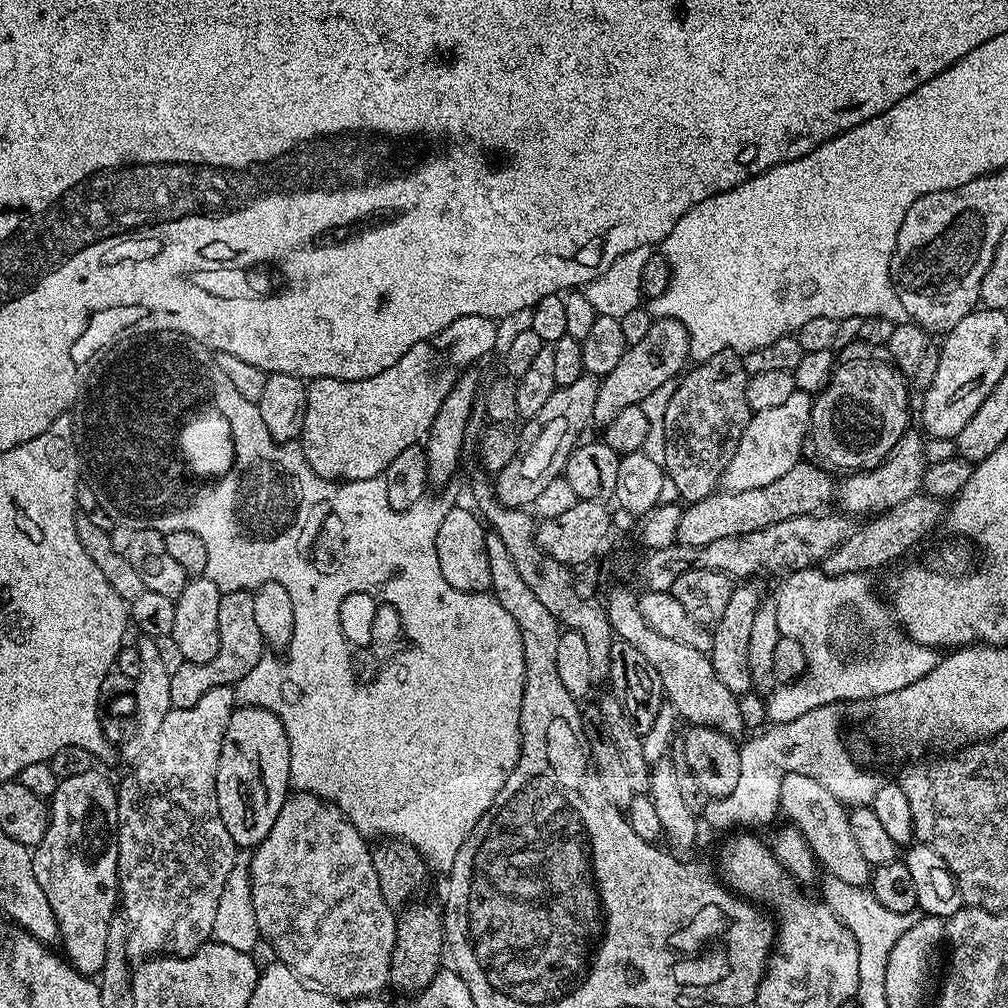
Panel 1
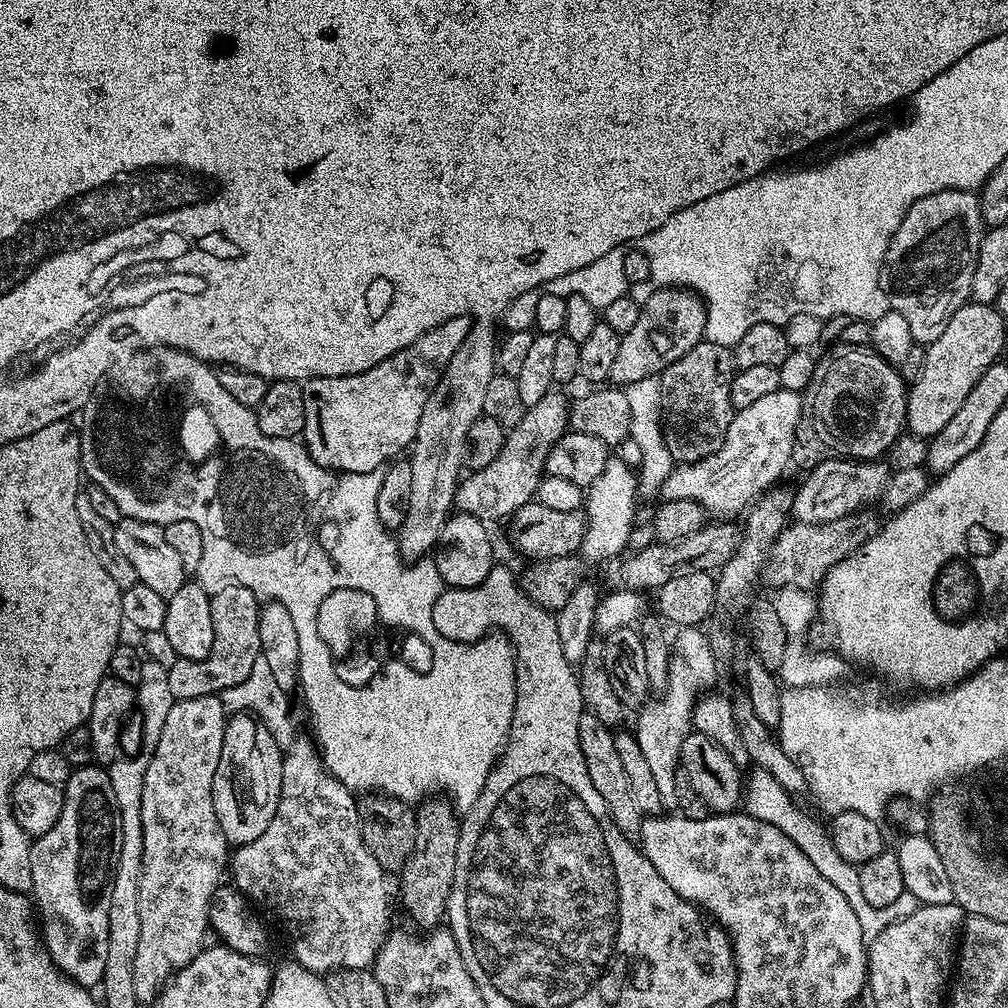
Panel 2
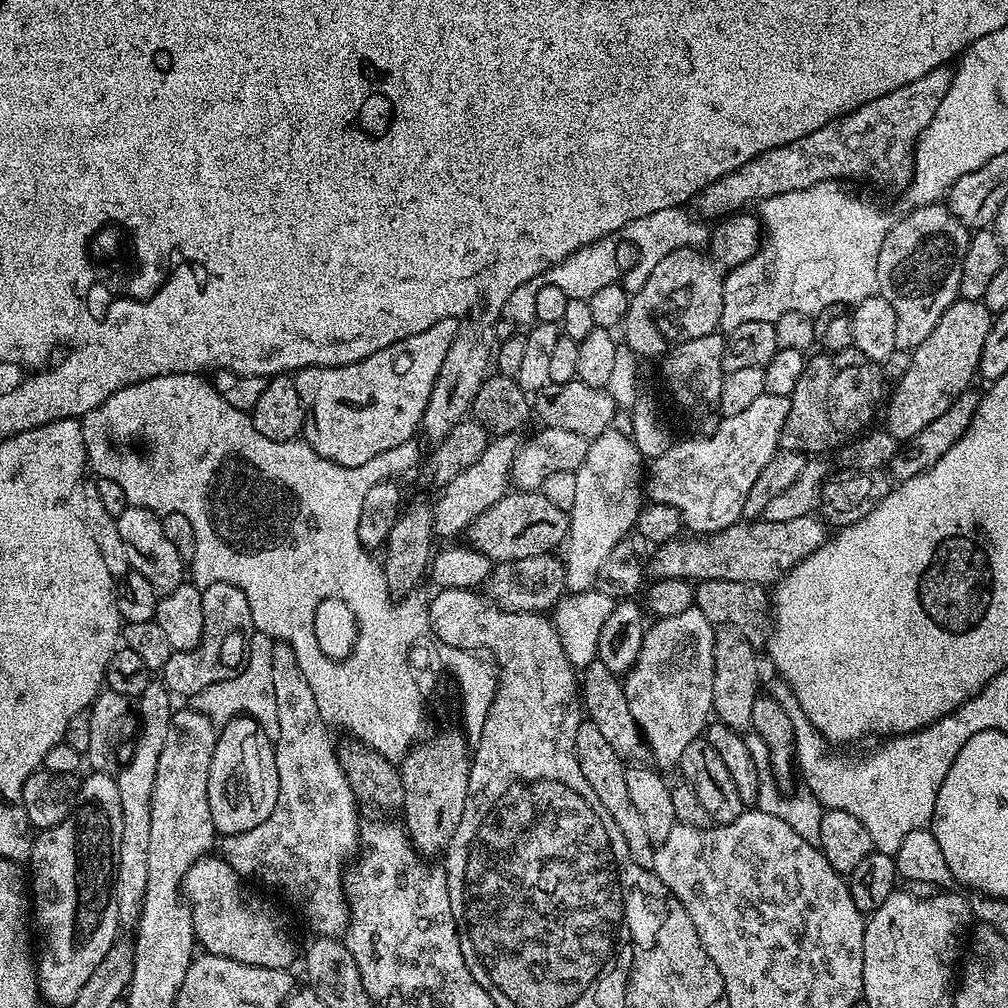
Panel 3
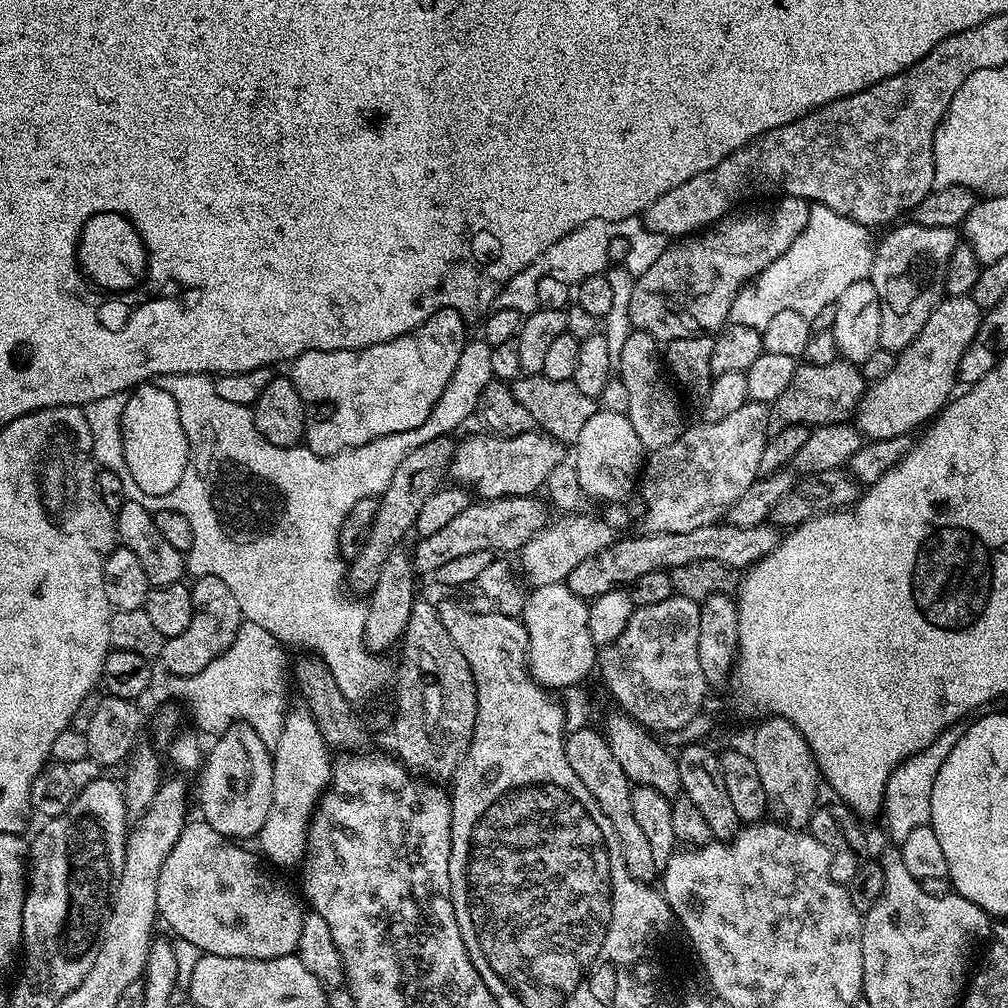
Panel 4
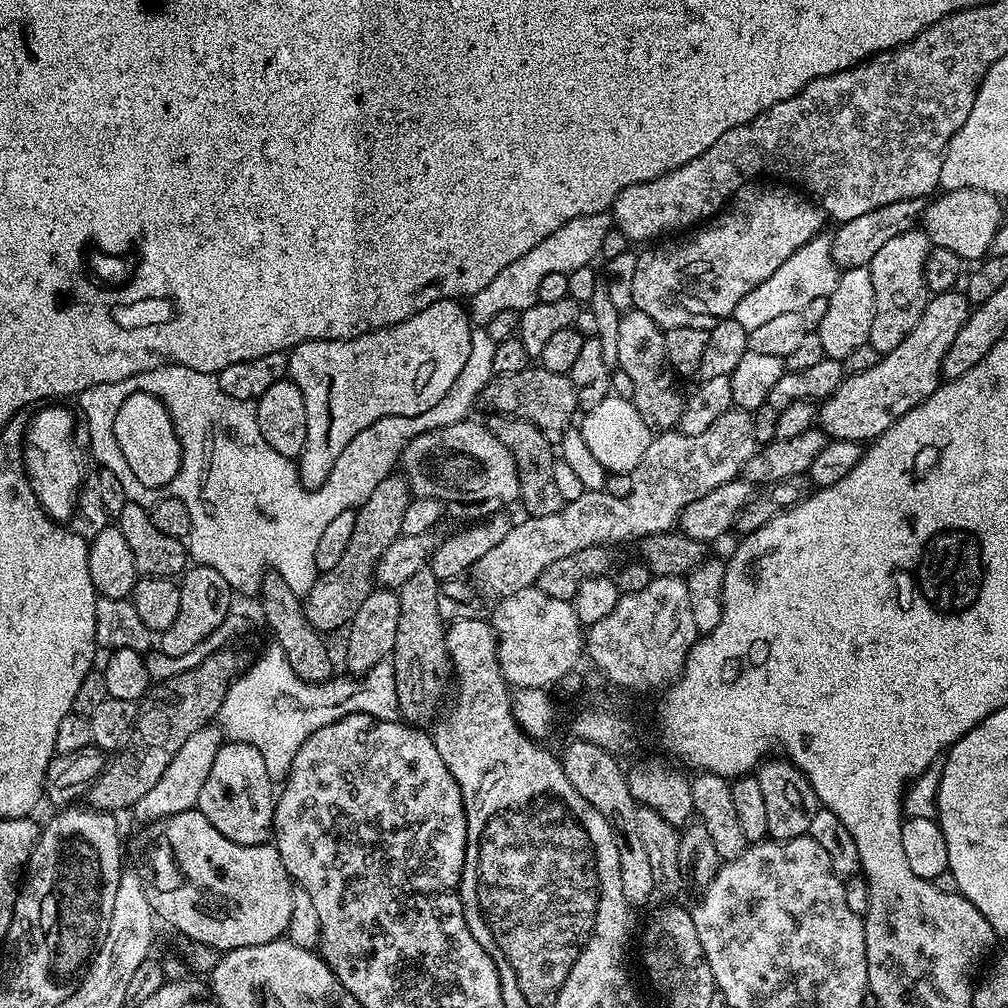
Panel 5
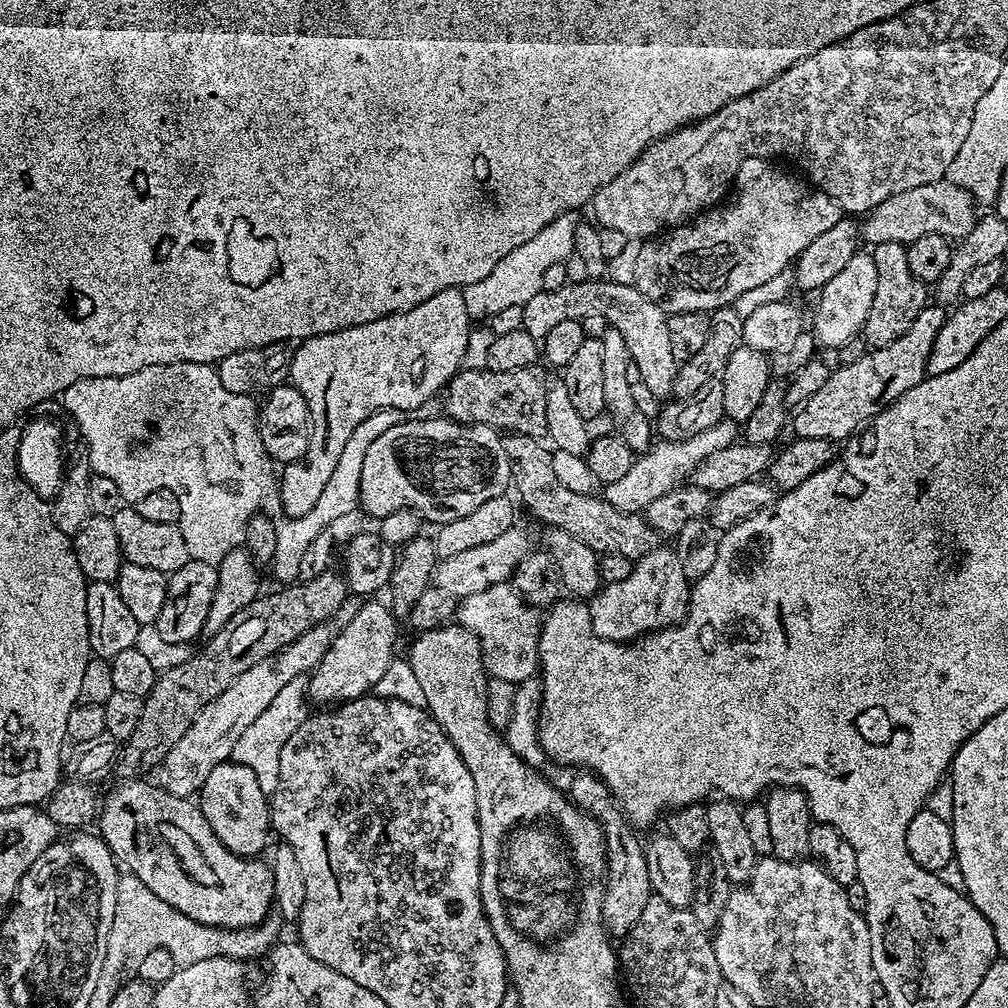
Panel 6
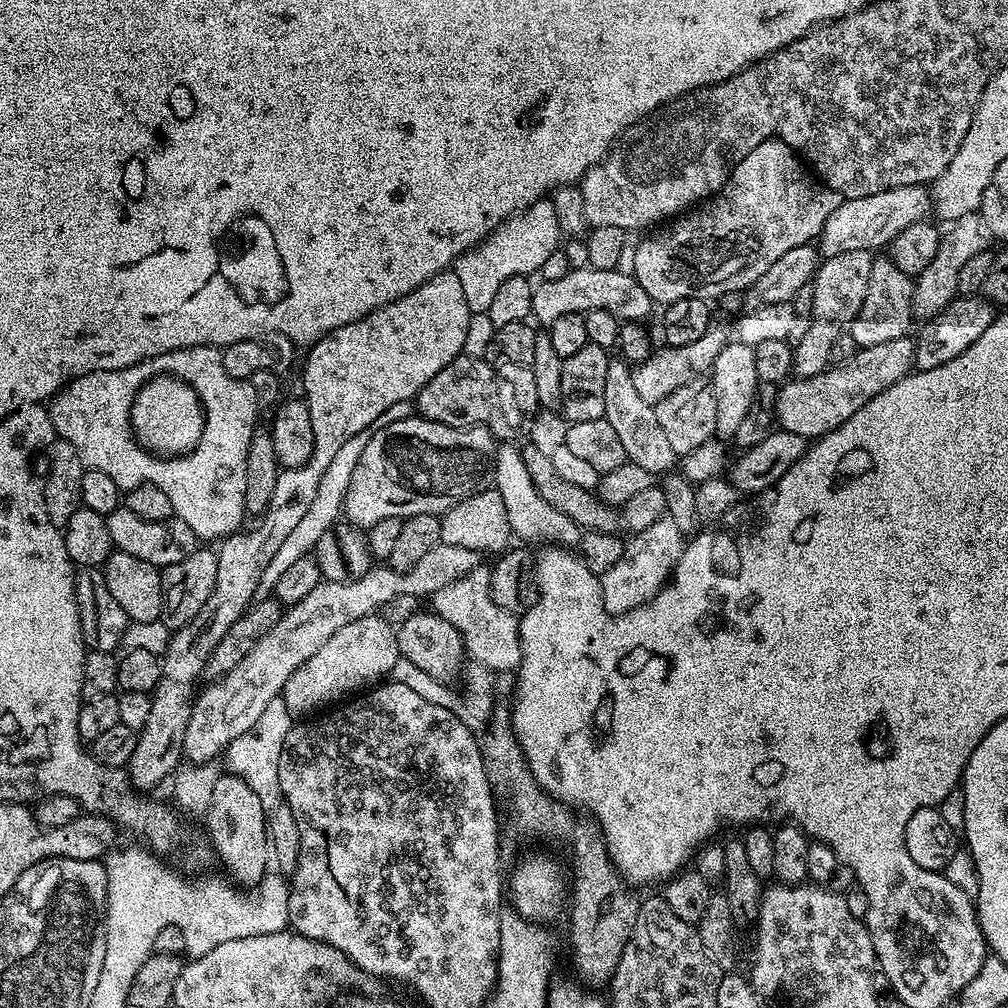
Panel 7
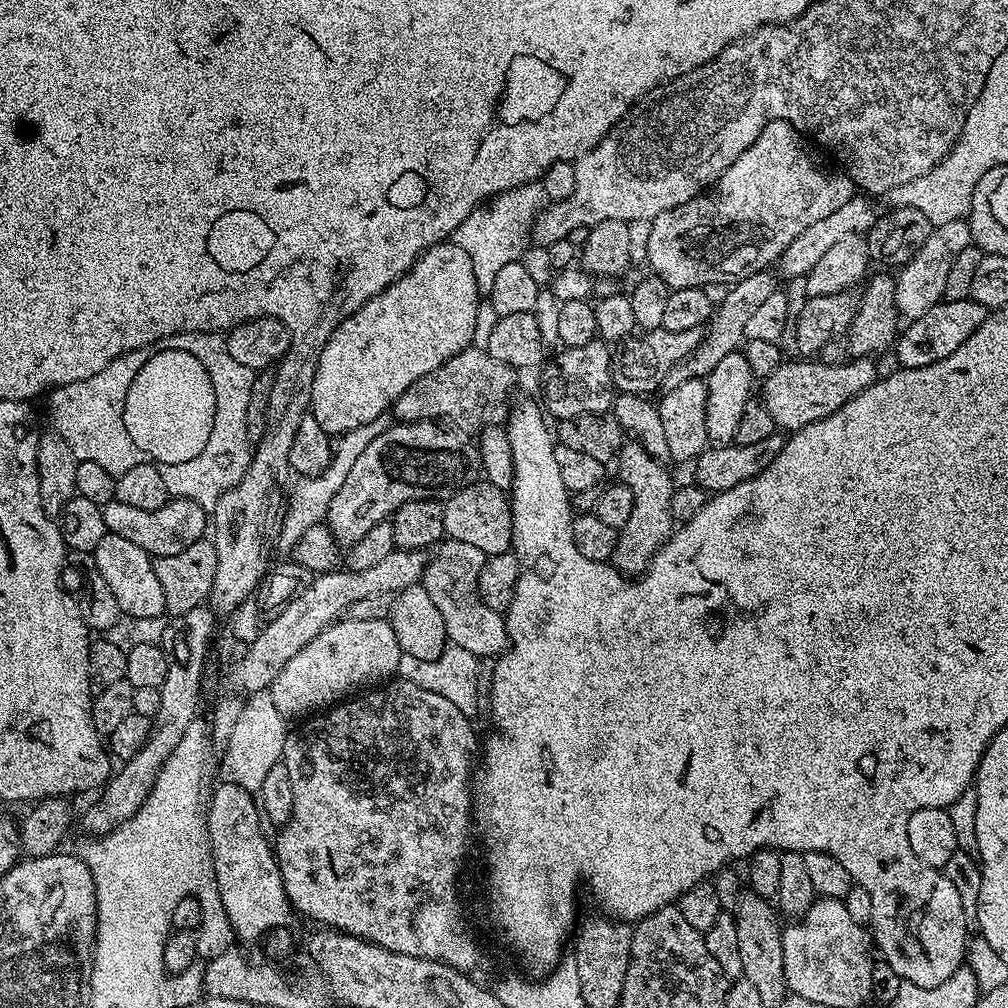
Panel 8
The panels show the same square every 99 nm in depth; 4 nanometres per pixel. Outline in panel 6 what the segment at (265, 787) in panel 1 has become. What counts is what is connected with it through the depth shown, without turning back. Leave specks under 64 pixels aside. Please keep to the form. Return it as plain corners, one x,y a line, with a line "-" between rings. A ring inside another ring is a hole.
225,762
210,770
210,778
200,787
198,803
210,830
218,834
222,846
235,856
256,858
268,844
270,836
270,800
258,786
258,778
250,766

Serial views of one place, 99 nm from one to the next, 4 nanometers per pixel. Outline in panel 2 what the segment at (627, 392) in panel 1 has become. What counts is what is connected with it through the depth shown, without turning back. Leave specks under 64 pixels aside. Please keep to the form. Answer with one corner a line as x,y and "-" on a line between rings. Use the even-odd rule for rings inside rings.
671,288
664,296
660,296
653,291
643,303
648,312
640,311
638,321
632,329
621,335
628,340
628,376
624,376
624,386
648,376
661,374
666,366
672,365
678,358
682,358
687,350
692,350
694,346
700,344
702,339
696,336
696,332
705,332
700,328
700,312
705,310
705,306
696,308
696,304
688,300
688,293
676,296

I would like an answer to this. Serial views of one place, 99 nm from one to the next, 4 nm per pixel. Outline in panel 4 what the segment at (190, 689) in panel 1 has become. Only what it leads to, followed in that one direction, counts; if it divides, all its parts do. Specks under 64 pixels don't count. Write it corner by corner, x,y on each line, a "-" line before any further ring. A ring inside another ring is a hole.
213,576
199,577
191,585
192,617
190,626
182,630
182,634
165,639
158,657
164,663
164,672
170,676
189,676
206,670
215,660
224,655
225,650
234,642
234,634
238,634
238,626
242,622
242,606
222,578

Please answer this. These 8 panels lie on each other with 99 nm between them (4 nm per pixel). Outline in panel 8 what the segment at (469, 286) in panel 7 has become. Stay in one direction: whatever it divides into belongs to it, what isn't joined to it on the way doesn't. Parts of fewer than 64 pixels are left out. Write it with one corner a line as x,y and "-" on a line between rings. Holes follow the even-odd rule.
540,182
519,184
499,193
491,202
481,203
473,208
454,233
455,243
466,254
470,254
470,266
474,268
474,278
481,293
488,294
494,284
494,276
502,266
511,260
520,260
524,247
530,244
532,221
537,219
545,205
546,195

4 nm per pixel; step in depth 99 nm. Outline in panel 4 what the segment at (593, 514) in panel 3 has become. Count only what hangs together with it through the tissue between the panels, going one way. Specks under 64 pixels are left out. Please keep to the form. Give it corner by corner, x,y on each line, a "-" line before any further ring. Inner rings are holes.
597,410
586,422
586,426
582,426
582,434
578,434
574,451
578,482
585,497
627,501
633,495
632,487
635,484
637,487
638,477
646,460
646,449
639,441
625,413

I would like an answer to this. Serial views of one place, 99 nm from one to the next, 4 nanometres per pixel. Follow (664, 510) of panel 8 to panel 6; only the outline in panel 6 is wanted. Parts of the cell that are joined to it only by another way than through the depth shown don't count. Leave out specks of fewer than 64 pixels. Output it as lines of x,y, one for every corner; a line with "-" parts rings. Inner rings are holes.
661,546
652,548
650,554
646,554
641,560
635,561
630,570
630,574
626,574
626,578
622,578
622,582
614,582
613,584
604,584
600,591
590,600
590,611
592,613
592,629
594,634
598,634
604,640
618,640
621,642
631,642
639,640
655,632
661,628
670,628
680,623
688,614
688,597
690,595
690,581
686,578
686,570
682,570
682,562
677,558
675,551
671,547

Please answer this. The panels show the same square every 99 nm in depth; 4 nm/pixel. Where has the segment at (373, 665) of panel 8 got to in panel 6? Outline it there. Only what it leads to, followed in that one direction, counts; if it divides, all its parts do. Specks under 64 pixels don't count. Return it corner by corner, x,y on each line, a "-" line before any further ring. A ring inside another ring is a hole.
376,602
361,603
358,614
354,614
354,618
350,618
350,622
345,628
337,631
330,650
326,650
320,665
312,669
307,677
306,696
313,705
336,706
346,700
357,700
360,696
367,696
375,689
382,674
386,674
386,670
394,658
395,652
392,651
396,648
396,624
398,624
398,620
397,617
393,616
392,609
387,603
372,603

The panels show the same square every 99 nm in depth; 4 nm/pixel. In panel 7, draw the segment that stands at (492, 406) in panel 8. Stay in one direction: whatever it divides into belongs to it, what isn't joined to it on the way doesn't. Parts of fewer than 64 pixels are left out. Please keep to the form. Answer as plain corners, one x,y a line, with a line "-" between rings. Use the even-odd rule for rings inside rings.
465,354
455,356
422,390
415,396
415,411
425,420
433,420
439,424
445,424
451,428
487,428
497,441
512,442
523,432
532,428
538,411
538,390
535,389
535,378
531,367
522,364
501,364
499,367
493,361
478,357
470,357

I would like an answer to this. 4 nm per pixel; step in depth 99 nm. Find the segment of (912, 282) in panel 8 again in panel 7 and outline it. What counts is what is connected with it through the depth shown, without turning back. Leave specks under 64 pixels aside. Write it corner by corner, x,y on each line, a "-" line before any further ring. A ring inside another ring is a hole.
979,211
962,214
962,218
951,221
949,228
952,229
949,232
945,231
940,237
938,254
934,254
934,262
930,262
930,266
926,266
926,270
922,270
922,274
915,277
912,285
912,315
920,322
932,320
939,312
946,310
946,306
950,306
952,300
957,299
958,273
961,272
962,266
966,266
966,262
974,258
974,254
989,251
990,248
988,227
980,217

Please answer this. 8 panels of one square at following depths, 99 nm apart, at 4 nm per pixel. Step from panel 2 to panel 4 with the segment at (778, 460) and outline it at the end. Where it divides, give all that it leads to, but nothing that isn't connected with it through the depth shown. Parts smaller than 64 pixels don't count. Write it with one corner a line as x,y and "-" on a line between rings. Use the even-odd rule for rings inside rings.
755,402
743,404
738,410
734,410
734,414
722,418
722,422
709,424
697,422
693,428
692,425
685,427
676,441
664,449
653,451
642,468
642,488
644,484
642,523
645,524
645,529
648,532
686,534
686,530
698,530
698,526
710,526
723,521
728,511
738,502
738,498
742,498
760,476
762,450
770,439
768,410
767,404

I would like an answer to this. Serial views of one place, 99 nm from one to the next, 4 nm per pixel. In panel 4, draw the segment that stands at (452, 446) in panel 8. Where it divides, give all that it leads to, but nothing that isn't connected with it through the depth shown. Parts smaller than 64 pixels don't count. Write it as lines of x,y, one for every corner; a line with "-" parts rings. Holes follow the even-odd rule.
533,430
517,436
497,436
495,434
483,434
484,436
468,436
464,441
456,444
452,460
448,463
448,476
457,485
465,489
476,488
476,496
481,500
497,500
503,496
534,496
547,485
550,478
550,470
554,466
565,463
565,445
549,436
547,432

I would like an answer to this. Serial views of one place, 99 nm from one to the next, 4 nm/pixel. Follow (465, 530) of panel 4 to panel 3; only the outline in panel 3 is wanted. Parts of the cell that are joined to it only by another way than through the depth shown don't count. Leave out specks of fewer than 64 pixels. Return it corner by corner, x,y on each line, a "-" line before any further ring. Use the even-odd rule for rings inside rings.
512,490
501,500
494,502
490,510
478,514
478,518
470,522
466,538
470,547
486,554
486,558
494,562
534,558
534,554
552,554
567,541
568,513
552,505
543,491

